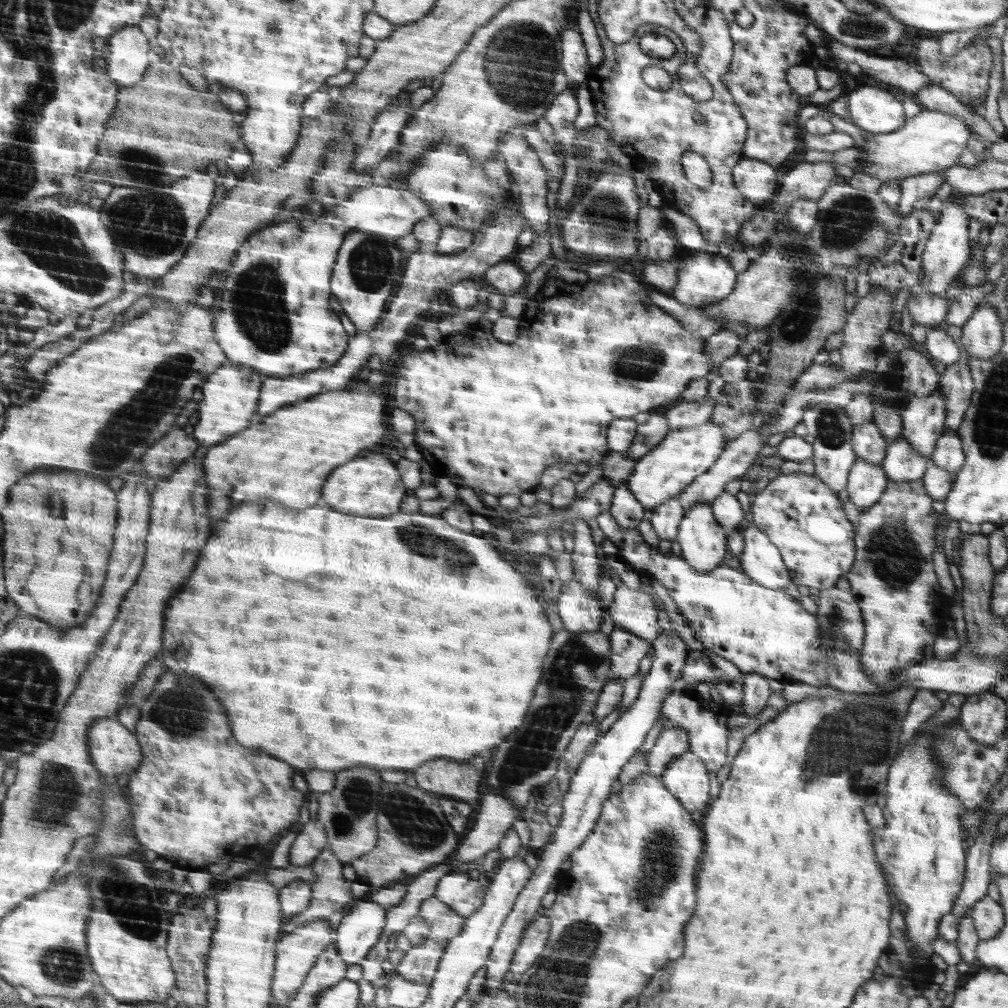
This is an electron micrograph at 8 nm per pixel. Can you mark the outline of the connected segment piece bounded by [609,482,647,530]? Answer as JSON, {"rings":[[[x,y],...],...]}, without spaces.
{"rings":[[[626,482],[615,488],[609,511],[624,530],[636,528],[647,517],[645,508],[634,498],[632,491],[628,490]]]}

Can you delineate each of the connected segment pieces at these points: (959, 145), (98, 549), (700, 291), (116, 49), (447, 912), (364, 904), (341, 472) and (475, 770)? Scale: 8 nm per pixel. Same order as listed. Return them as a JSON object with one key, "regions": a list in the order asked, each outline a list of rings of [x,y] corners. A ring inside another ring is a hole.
{"regions":[[[[922,109],[920,114],[912,117],[910,121],[906,122],[906,125],[901,127],[901,130],[891,134],[882,134],[876,136],[868,136],[864,140],[861,148],[863,152],[864,170],[855,171],[863,172],[868,176],[872,176],[880,182],[896,181],[896,179],[906,179],[908,177],[917,176],[920,174],[936,173],[938,171],[945,170],[946,168],[954,167],[956,164],[956,158],[960,158],[964,154],[966,148],[966,142],[968,142],[968,136],[970,136],[970,122],[968,118],[960,118],[956,115],[948,115],[942,112],[932,112],[932,110]]],[[[54,470],[30,474],[30,478],[24,478],[13,488],[14,502],[10,501],[2,512],[6,520],[6,574],[12,598],[18,602],[18,606],[22,606],[24,614],[34,615],[48,622],[51,627],[66,630],[84,626],[97,612],[98,602],[101,601],[109,578],[108,564],[116,546],[116,532],[121,520],[119,492],[103,478],[98,480],[90,473],[78,472],[82,471]]],[[[696,250],[683,260],[677,272],[677,283],[670,293],[674,300],[690,308],[700,309],[701,306],[708,306],[720,302],[730,294],[730,288],[734,290],[737,284],[736,272],[730,268],[730,264],[720,256],[710,256],[710,252]]],[[[129,26],[118,31],[113,38],[109,38],[108,44],[111,49],[110,56],[107,58],[108,74],[122,87],[136,86],[138,82],[142,82],[154,62],[148,35],[138,26]]],[[[432,896],[420,908],[419,915],[429,928],[429,938],[434,940],[451,939],[461,933],[466,918],[452,907]]],[[[367,895],[356,900],[345,911],[338,928],[335,945],[344,961],[358,965],[382,937],[387,910]]],[[[372,454],[366,458],[354,458],[346,466],[340,466],[330,474],[330,482],[326,482],[326,490],[322,490],[322,504],[334,506],[344,514],[360,517],[386,516],[400,511],[400,502],[406,494],[402,486],[400,474],[396,466],[384,458],[382,454]]],[[[476,756],[470,762],[454,762],[450,758],[436,758],[414,770],[418,788],[440,797],[460,799],[468,804],[478,804],[480,782],[484,772],[484,756]]]]}

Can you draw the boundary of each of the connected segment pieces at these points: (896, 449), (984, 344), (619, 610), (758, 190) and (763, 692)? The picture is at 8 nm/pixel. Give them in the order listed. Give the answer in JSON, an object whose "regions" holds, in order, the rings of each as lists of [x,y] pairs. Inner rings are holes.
{"regions":[[[[899,434],[898,438],[889,446],[885,454],[885,460],[881,466],[888,474],[890,483],[917,481],[925,476],[930,456],[915,451],[912,443],[906,439],[906,435]]],[[[982,300],[962,327],[960,342],[972,358],[992,358],[1002,346],[1002,326],[993,302]]],[[[622,585],[617,588],[607,614],[614,621],[615,628],[628,630],[653,644],[660,636],[658,606],[650,595]]],[[[743,158],[733,170],[736,187],[750,202],[760,207],[760,202],[774,198],[778,188],[776,170],[766,162]]],[[[748,672],[746,678],[742,680],[743,686],[743,701],[741,702],[744,715],[756,717],[760,715],[763,709],[767,706],[766,700],[771,694],[770,687],[766,681],[766,676],[759,672]]]]}

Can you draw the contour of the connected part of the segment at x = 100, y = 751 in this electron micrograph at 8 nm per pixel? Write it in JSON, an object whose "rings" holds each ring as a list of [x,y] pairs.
{"rings":[[[104,718],[89,731],[90,748],[96,766],[106,775],[129,773],[143,765],[145,751],[137,733],[118,718]]]}

